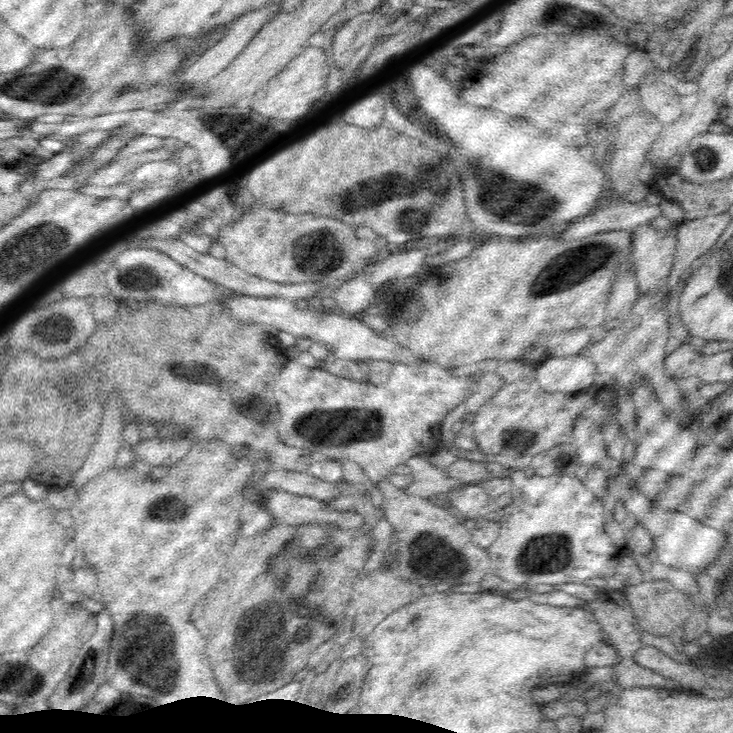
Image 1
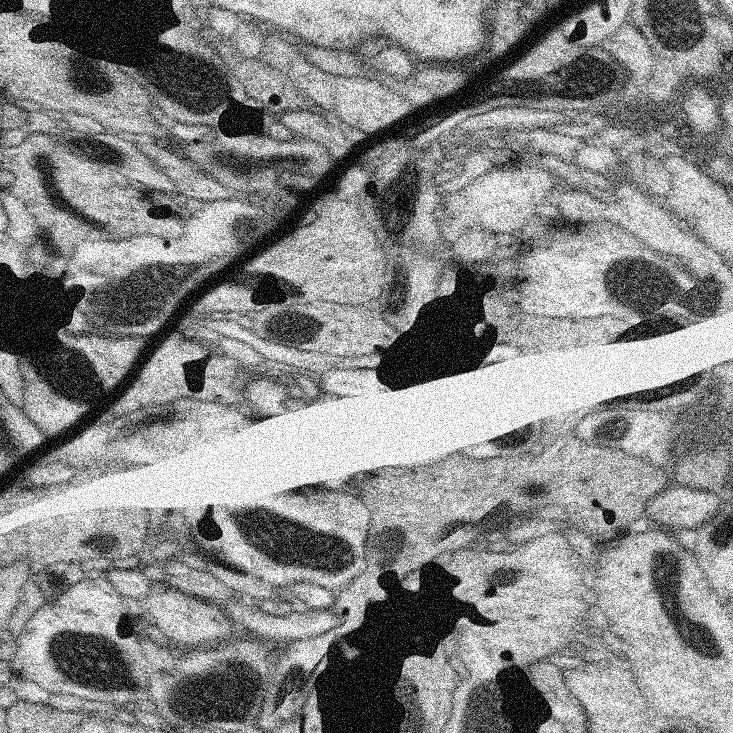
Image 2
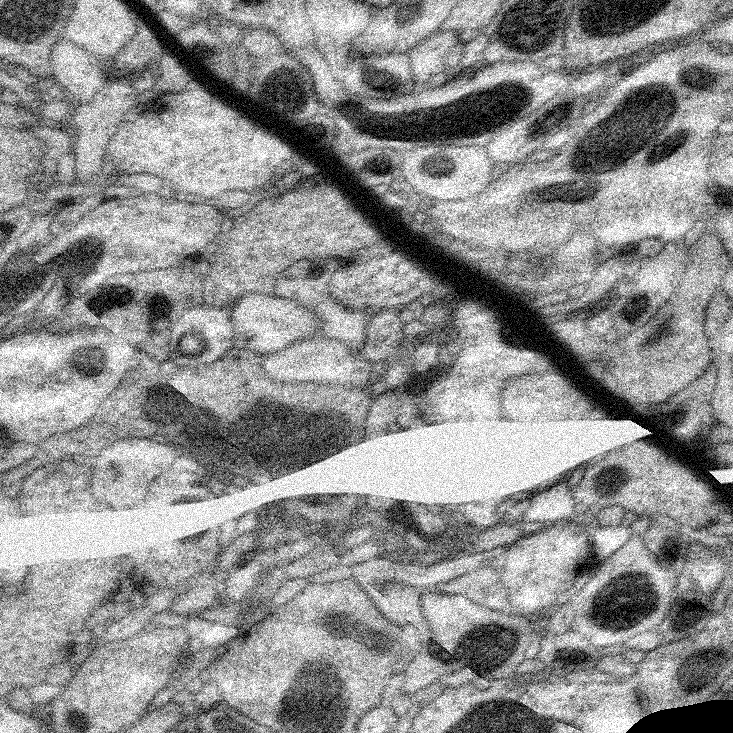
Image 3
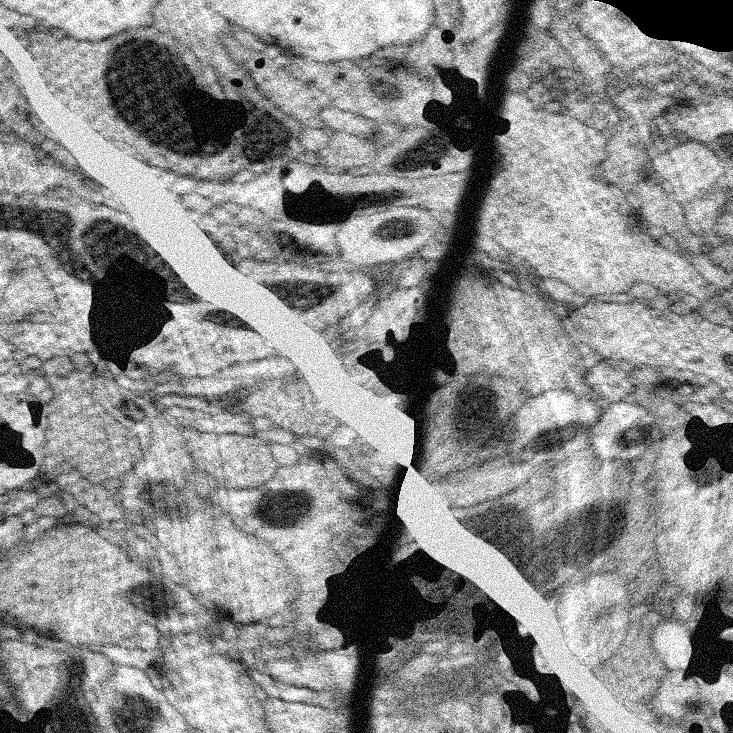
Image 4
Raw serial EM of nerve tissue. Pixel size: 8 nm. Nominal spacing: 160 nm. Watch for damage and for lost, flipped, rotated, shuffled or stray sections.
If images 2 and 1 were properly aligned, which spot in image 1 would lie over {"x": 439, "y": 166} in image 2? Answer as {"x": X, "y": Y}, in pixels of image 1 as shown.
{"x": 211, "y": 137}

